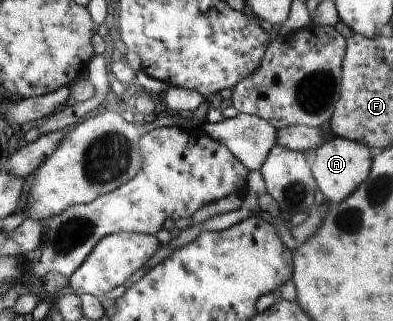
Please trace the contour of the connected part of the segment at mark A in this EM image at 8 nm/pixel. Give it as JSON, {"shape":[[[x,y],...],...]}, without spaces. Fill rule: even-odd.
{"shape":[[[331,137],[322,144],[309,160],[320,198],[337,205],[354,193],[369,177],[373,154],[369,147],[344,138]]]}

